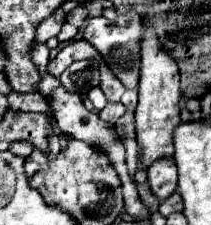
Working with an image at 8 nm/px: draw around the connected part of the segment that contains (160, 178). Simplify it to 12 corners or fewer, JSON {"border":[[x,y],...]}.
{"border":[[172,157],[156,159],[148,169],[152,193],[164,201],[176,189]]}

